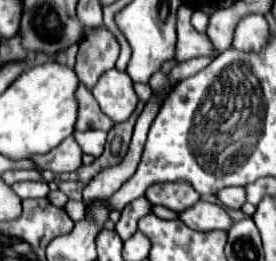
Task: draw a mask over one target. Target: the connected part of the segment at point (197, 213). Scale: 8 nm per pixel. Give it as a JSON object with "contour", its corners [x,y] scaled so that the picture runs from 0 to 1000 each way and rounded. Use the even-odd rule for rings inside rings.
{"contour":[[[717,770],[688,801],[659,808],[652,839],[710,885],[775,885],[775,877],[819,885],[848,854],[848,839],[812,793],[746,770]]]}

